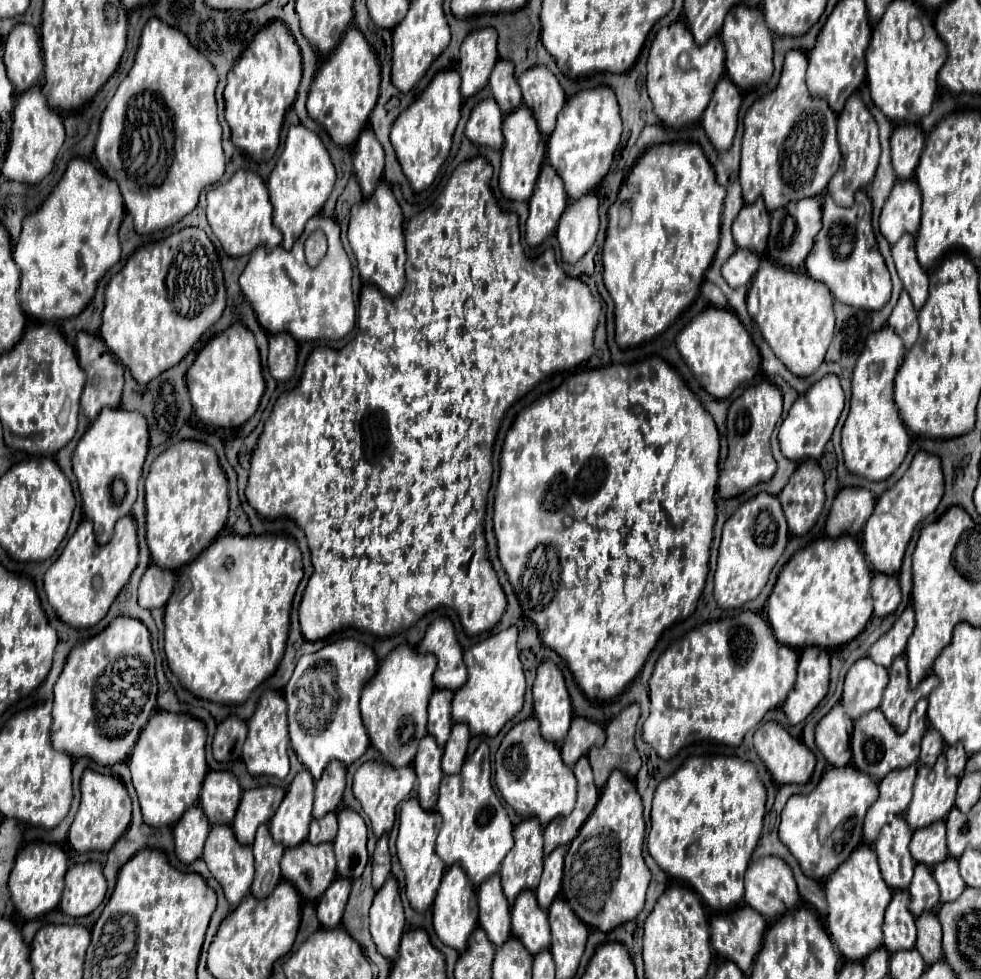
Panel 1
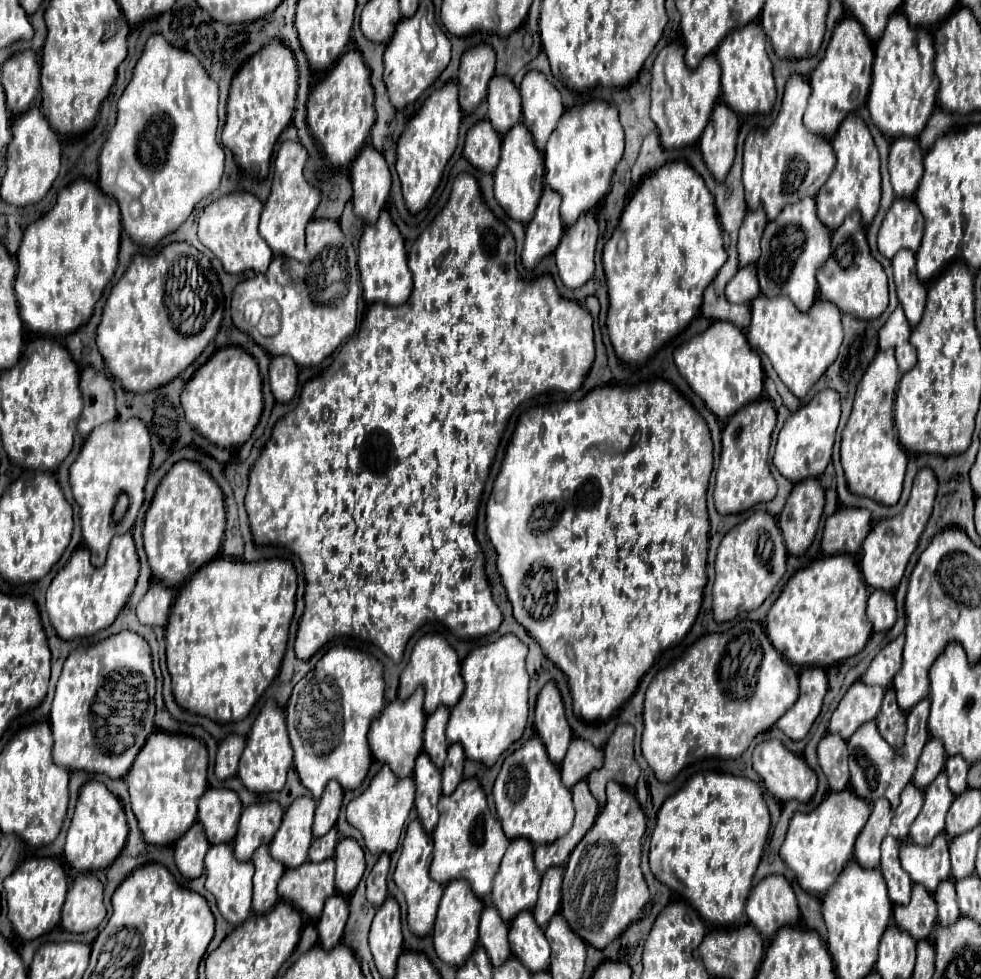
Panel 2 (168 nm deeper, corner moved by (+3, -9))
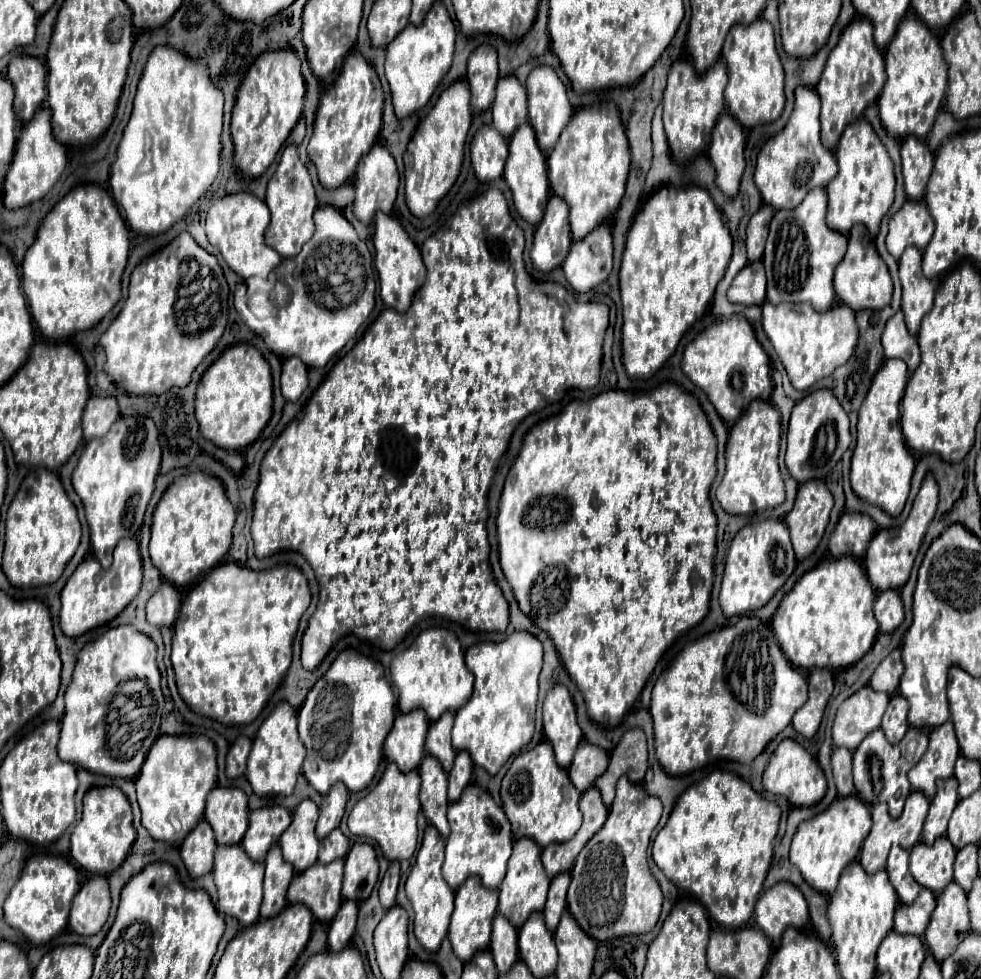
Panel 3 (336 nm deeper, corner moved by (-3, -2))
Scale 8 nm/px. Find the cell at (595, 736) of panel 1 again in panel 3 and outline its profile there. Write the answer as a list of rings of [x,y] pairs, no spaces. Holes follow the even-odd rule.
[[[581,741],[567,773],[573,785],[583,793],[607,769],[607,765],[609,765],[609,753],[605,749],[595,747],[589,741]]]

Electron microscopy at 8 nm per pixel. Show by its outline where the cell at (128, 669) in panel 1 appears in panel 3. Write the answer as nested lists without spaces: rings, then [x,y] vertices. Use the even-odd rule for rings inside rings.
[[[129,625],[109,629],[105,635],[81,649],[73,669],[71,685],[65,691],[65,715],[61,719],[61,739],[57,745],[61,759],[67,759],[69,763],[97,775],[123,779],[137,777],[153,741],[159,735],[161,713],[165,707],[155,655],[157,647],[153,639]]]

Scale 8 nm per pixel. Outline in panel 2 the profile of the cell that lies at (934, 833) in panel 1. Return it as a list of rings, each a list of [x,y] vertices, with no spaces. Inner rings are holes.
[[[939,834],[929,846],[903,842],[899,856],[901,866],[907,870],[911,880],[923,884],[931,894],[937,890],[939,882],[951,878],[949,842],[945,834]]]

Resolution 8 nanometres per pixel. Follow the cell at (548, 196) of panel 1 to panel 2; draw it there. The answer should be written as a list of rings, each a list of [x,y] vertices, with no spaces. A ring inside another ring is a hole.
[[[545,188],[539,200],[539,208],[535,218],[527,224],[527,236],[523,246],[523,266],[533,270],[545,256],[557,250],[557,242],[561,242],[561,234],[565,232],[565,224],[559,216],[561,196],[555,190]]]

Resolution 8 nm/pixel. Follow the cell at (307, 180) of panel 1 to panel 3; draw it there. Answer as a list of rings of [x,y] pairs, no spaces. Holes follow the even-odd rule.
[[[291,143],[285,147],[281,161],[279,161],[279,167],[277,167],[277,175],[273,175],[269,181],[265,203],[267,203],[269,213],[271,213],[271,223],[267,229],[269,245],[273,245],[281,253],[281,257],[299,255],[301,247],[315,233],[315,225],[313,225],[311,215],[317,209],[317,199],[315,199],[315,191],[313,191],[313,183],[311,183],[311,177],[307,173],[307,167],[299,161],[297,145]]]

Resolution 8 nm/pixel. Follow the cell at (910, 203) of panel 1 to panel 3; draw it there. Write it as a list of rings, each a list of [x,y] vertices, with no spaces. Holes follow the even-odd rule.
[[[907,199],[903,207],[889,221],[887,251],[895,259],[899,259],[909,245],[923,251],[933,235],[933,227],[935,225],[927,211],[925,201]]]

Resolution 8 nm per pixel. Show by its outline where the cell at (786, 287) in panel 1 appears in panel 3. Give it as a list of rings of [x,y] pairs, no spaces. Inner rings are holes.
[[[765,301],[761,305],[761,309],[763,309],[763,331],[769,337],[771,345],[775,347],[777,355],[781,357],[793,387],[799,389],[799,391],[807,391],[819,379],[831,375],[835,371],[835,367],[839,367],[839,363],[845,363],[847,355],[851,355],[851,351],[855,349],[855,339],[857,339],[855,313],[847,305],[835,305],[835,307],[819,313],[809,303],[779,303],[779,305],[773,305],[773,303]]]

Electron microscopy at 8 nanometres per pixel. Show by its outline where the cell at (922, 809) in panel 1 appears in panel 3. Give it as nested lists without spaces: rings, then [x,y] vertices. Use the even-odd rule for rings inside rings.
[[[949,777],[939,783],[939,789],[935,797],[931,799],[931,807],[927,813],[927,819],[923,823],[923,841],[931,843],[939,835],[945,835],[947,831],[947,821],[959,803],[959,793],[957,793],[957,779]]]

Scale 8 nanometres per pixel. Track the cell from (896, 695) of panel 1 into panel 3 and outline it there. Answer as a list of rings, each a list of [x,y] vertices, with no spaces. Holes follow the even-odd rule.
[[[899,693],[891,695],[889,707],[887,707],[885,715],[883,715],[881,729],[885,731],[887,741],[891,745],[899,743],[901,737],[907,733],[907,729],[909,729],[909,723],[907,723],[907,701]]]

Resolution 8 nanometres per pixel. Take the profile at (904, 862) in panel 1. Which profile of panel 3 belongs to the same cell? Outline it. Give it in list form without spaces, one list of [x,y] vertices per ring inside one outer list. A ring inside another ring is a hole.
[[[893,845],[889,851],[885,869],[889,873],[889,881],[895,887],[901,903],[915,901],[921,891],[921,885],[909,873],[909,853],[905,849],[901,849],[899,845]]]

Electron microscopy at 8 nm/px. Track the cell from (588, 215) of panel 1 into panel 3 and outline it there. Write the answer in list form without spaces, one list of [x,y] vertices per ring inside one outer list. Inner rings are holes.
[[[607,223],[597,225],[581,241],[573,241],[563,261],[563,271],[571,287],[579,293],[603,283],[613,267],[611,229]]]

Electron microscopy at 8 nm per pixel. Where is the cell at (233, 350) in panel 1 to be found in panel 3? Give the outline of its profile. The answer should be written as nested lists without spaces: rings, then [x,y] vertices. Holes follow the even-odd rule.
[[[247,343],[227,347],[223,355],[203,373],[195,393],[195,415],[203,437],[213,441],[217,447],[231,451],[243,451],[259,437],[271,417],[271,405],[271,367],[261,351]]]

